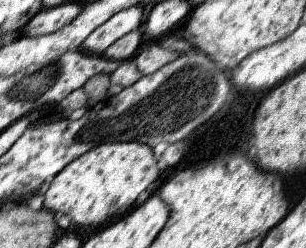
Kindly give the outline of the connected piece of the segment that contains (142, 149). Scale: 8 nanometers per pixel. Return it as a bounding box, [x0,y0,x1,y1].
[43,141,162,225]

